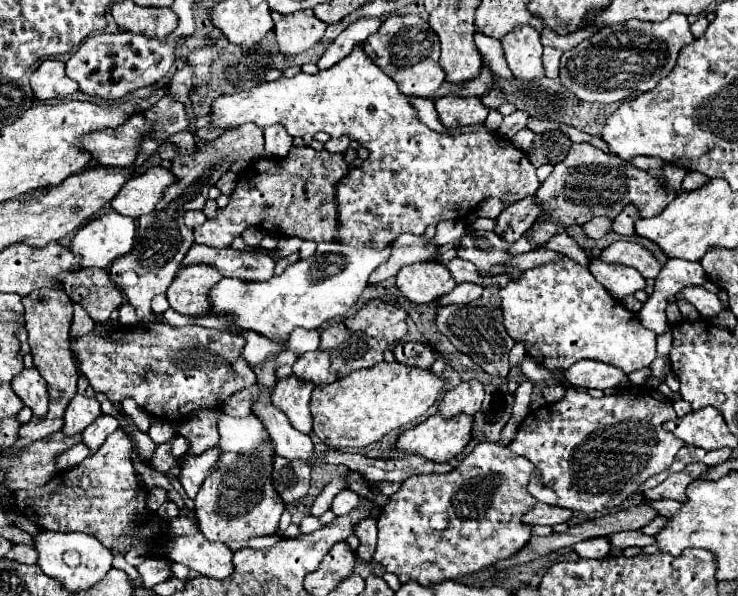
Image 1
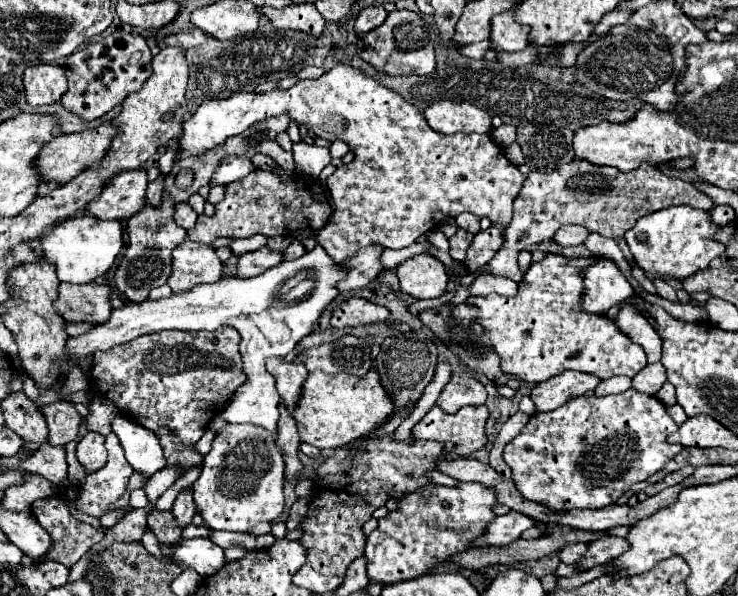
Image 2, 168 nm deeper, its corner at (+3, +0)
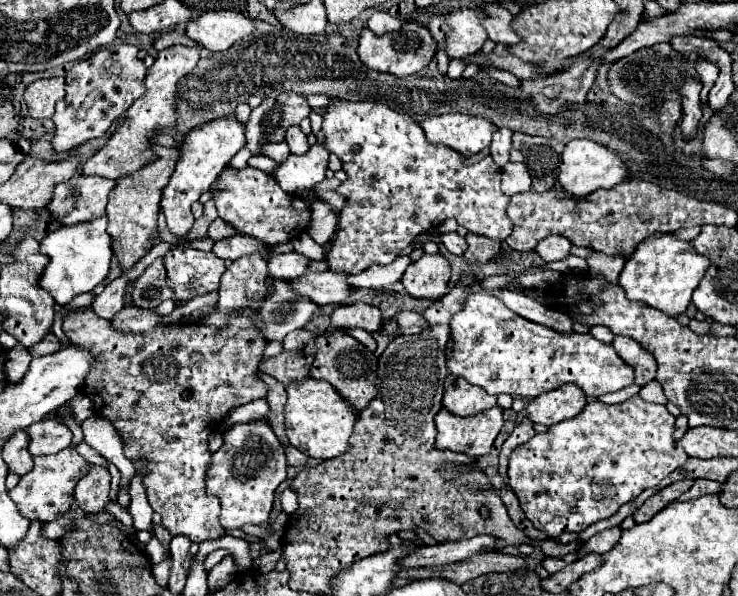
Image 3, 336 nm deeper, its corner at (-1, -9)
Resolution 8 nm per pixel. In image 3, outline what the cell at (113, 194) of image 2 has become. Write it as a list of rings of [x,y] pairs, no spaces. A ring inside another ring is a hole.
[[[76,174],[54,188],[46,210],[60,224],[78,224],[106,216],[108,192],[114,184],[108,178]]]

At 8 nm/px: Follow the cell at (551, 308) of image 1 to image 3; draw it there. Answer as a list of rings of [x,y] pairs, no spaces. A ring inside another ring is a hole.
[[[474,292],[470,298],[466,298],[466,306],[454,318],[450,320],[452,330],[452,352],[448,354],[448,372],[454,376],[460,376],[474,386],[484,388],[488,394],[512,394],[522,398],[536,398],[544,392],[556,390],[562,384],[576,384],[582,388],[582,392],[588,398],[598,398],[606,392],[622,390],[628,384],[634,384],[634,370],[622,362],[622,358],[614,352],[610,344],[598,342],[590,334],[560,334],[556,330],[550,330],[548,326],[534,324],[514,312],[510,312],[502,300],[498,300],[494,294],[488,292]]]

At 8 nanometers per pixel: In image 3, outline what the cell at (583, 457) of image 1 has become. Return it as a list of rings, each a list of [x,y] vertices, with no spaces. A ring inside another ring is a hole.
[[[638,394],[614,406],[594,400],[588,402],[578,416],[558,422],[550,426],[546,434],[536,434],[526,444],[514,448],[508,464],[510,488],[518,496],[526,518],[536,530],[548,536],[582,532],[590,524],[616,514],[622,504],[634,500],[642,490],[656,488],[660,480],[688,460],[688,454],[676,448],[672,434],[674,416],[662,404],[644,402]]]

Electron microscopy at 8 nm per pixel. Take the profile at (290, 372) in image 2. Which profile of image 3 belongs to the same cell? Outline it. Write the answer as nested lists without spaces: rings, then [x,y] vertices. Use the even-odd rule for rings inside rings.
[[[282,350],[280,354],[272,358],[264,358],[260,362],[260,372],[266,372],[280,380],[284,386],[288,386],[292,380],[304,380],[310,374],[312,366],[312,356],[306,356],[302,352],[286,352]]]

